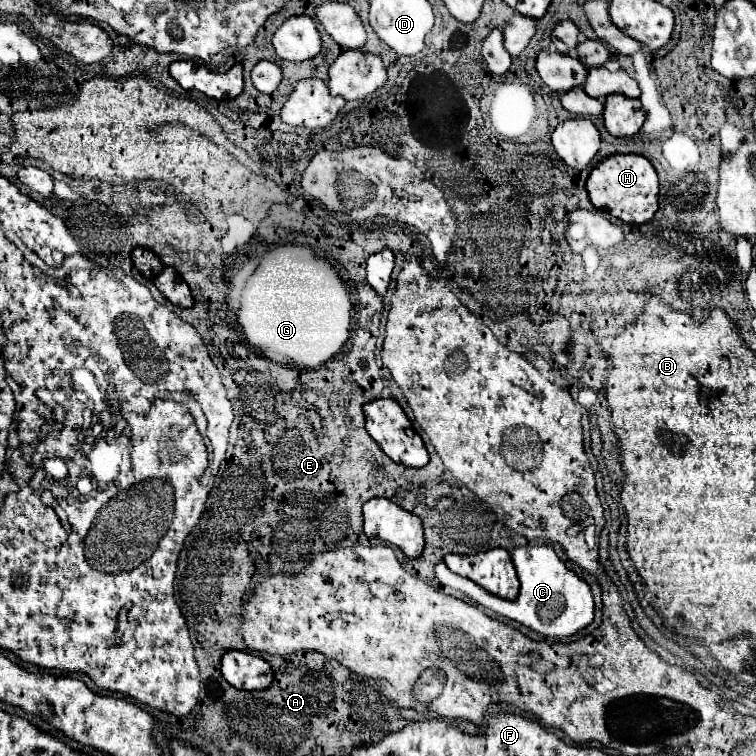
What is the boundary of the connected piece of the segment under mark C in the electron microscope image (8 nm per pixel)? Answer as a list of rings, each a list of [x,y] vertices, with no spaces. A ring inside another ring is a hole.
[[[526,545],[526,547],[516,547],[512,551],[512,561],[518,573],[520,581],[520,593],[514,601],[500,599],[498,595],[488,595],[482,587],[476,587],[470,579],[458,577],[456,573],[448,571],[444,561],[436,563],[434,575],[436,579],[452,589],[462,591],[466,597],[470,597],[476,605],[490,609],[502,617],[508,617],[548,639],[566,639],[582,631],[586,625],[592,623],[594,619],[594,601],[592,601],[592,591],[590,585],[578,577],[554,551],[552,545]]]

